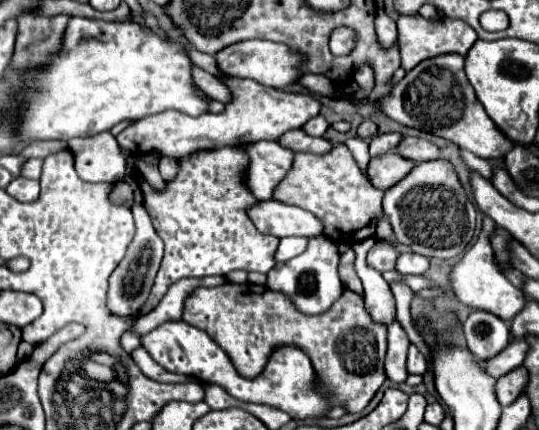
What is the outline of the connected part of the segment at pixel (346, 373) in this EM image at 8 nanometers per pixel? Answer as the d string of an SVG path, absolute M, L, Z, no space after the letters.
M225 283L213 289L203 287L185 301L183 321L207 331L245 377L257 377L263 371L271 349L285 343L301 343L311 357L317 389L333 401L333 407L343 407L347 413L363 411L387 379L383 367L387 327L377 325L365 309L363 295L349 289L333 303L333 309L319 315L305 315L295 309L285 293L273 293L273 289L263 285Z

